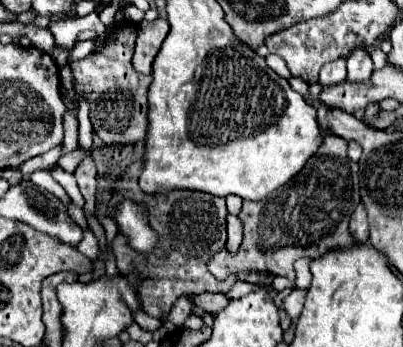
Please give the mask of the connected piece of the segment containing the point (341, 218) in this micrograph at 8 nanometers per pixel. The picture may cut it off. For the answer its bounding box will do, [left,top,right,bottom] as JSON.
[208,133,360,281]

